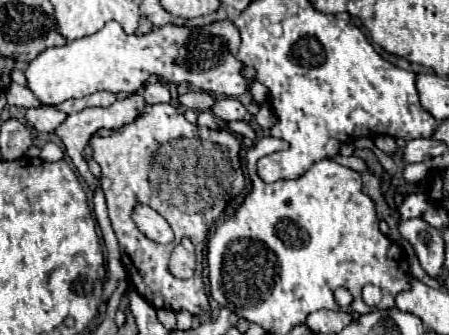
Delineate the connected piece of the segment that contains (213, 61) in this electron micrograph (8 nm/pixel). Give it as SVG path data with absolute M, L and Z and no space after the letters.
M229 19L217 21L217 23L209 23L205 27L179 27L179 25L165 25L159 27L157 31L149 31L145 35L127 35L119 23L109 21L101 31L89 35L89 37L81 37L75 41L69 41L63 47L53 47L43 51L41 55L37 55L27 71L27 87L35 93L35 97L45 103L45 105L57 105L63 103L67 99L73 97L85 97L97 91L111 91L111 93L135 93L151 75L157 75L159 79L163 79L165 83L187 83L193 89L201 89L207 93L213 93L215 97L239 97L249 89L247 79L243 77L243 63L237 59L237 51L241 45L241 35L237 31L237 27L233 27L233 23Z

